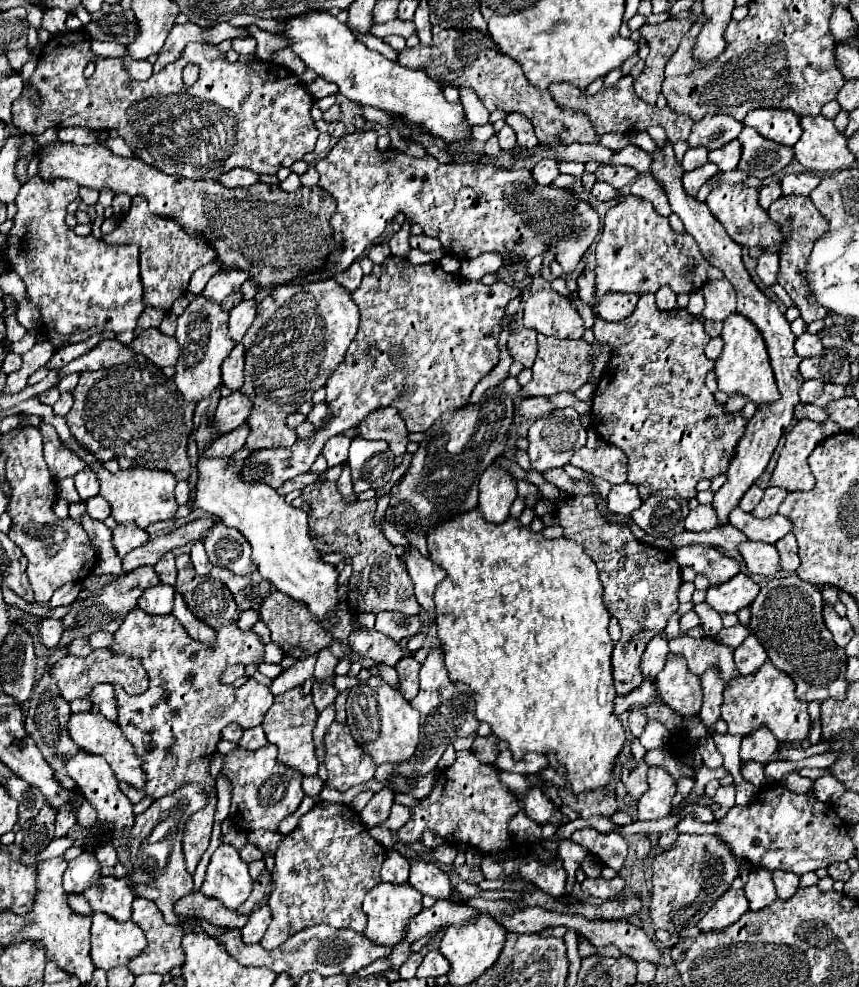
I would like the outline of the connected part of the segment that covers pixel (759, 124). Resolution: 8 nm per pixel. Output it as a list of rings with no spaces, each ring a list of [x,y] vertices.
[[[752,110],[744,118],[746,126],[752,126],[758,134],[774,140],[782,146],[794,146],[802,134],[800,118],[790,110]]]

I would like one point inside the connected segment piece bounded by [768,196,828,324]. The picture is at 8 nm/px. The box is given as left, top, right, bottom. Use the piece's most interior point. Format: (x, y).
(800, 223)

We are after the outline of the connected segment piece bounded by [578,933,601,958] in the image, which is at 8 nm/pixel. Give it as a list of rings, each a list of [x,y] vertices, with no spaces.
[[[578,933],[578,939],[580,939],[578,954],[581,958],[600,953],[601,949],[593,946],[582,934]]]

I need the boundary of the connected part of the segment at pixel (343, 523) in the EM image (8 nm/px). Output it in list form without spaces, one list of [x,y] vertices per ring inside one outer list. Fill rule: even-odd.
[[[312,482],[302,488],[302,498],[310,504],[310,532],[320,536],[320,552],[344,552],[352,560],[352,576],[348,582],[348,604],[356,612],[382,612],[396,610],[402,614],[420,614],[420,604],[414,598],[414,586],[406,574],[406,566],[396,556],[394,546],[388,542],[380,526],[374,522],[376,498],[344,502],[336,482]]]

